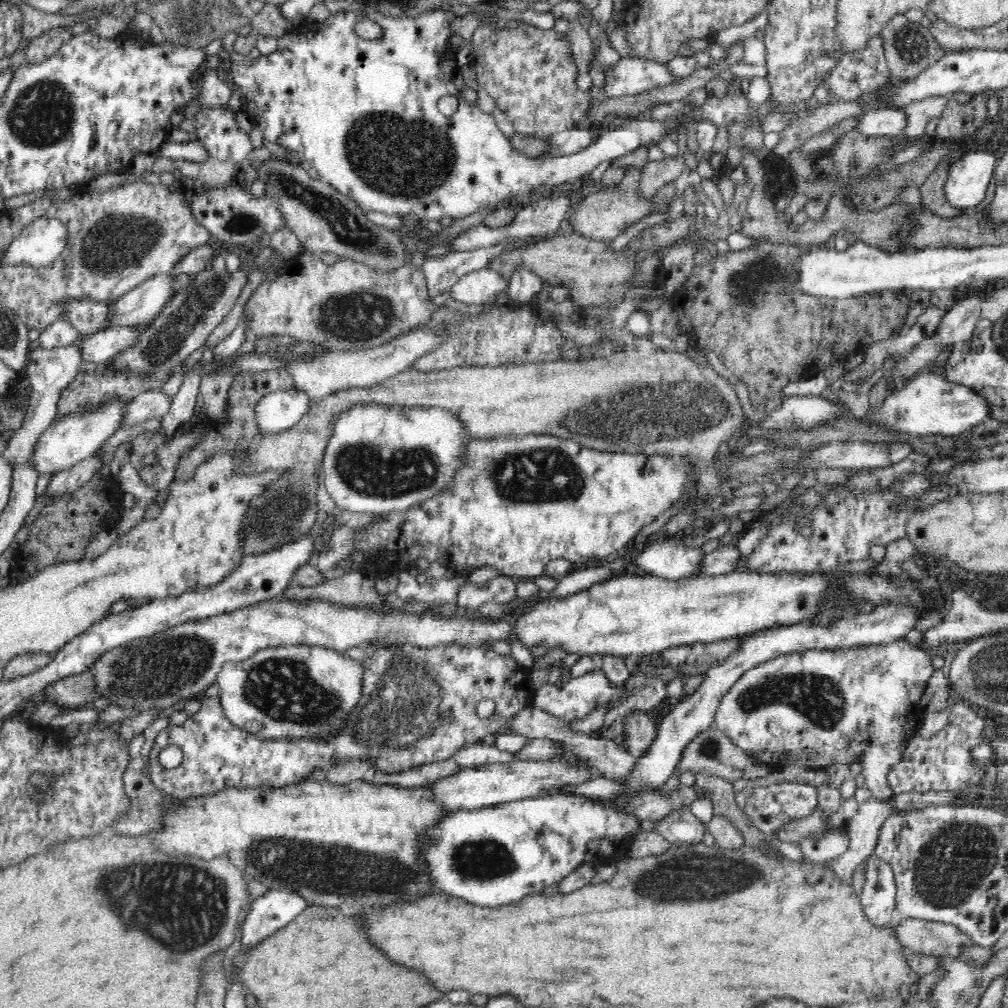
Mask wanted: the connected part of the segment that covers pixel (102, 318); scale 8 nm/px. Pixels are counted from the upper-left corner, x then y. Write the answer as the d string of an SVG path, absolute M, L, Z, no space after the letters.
M71 299L63 308L63 319L74 325L82 336L92 335L110 327L110 302Z

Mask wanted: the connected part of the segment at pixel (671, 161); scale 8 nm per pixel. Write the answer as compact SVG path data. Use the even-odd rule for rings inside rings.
M665 156L660 161L648 161L641 171L640 193L644 197L656 197L658 189L668 182L674 182L686 168L682 156Z

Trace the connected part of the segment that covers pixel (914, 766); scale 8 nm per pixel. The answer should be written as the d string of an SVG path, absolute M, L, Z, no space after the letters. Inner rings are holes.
M963 701L956 703L950 710L948 724L930 737L917 735L908 744L903 762L896 764L892 772L888 772L888 785L894 796L909 792L924 794L931 790L934 792L967 790L971 784L980 782L985 776L985 770L973 764L971 749L982 744L985 734L986 721L978 716L976 708Z

